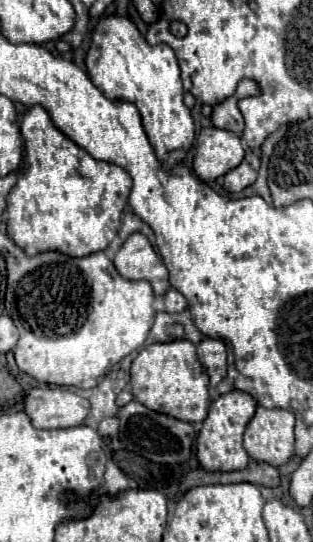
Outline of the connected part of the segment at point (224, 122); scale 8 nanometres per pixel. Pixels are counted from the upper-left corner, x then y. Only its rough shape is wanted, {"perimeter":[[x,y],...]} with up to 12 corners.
{"perimeter":[[237,98],[215,106],[211,120],[217,128],[243,134],[245,124]]}

